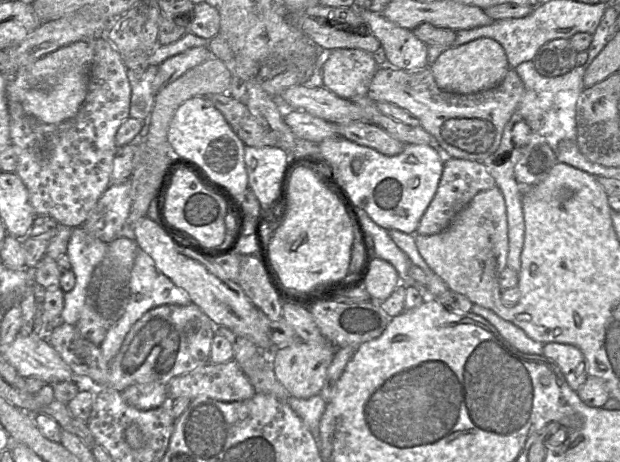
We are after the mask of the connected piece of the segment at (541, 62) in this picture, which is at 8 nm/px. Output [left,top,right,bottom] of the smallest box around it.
[533,39,578,76]

